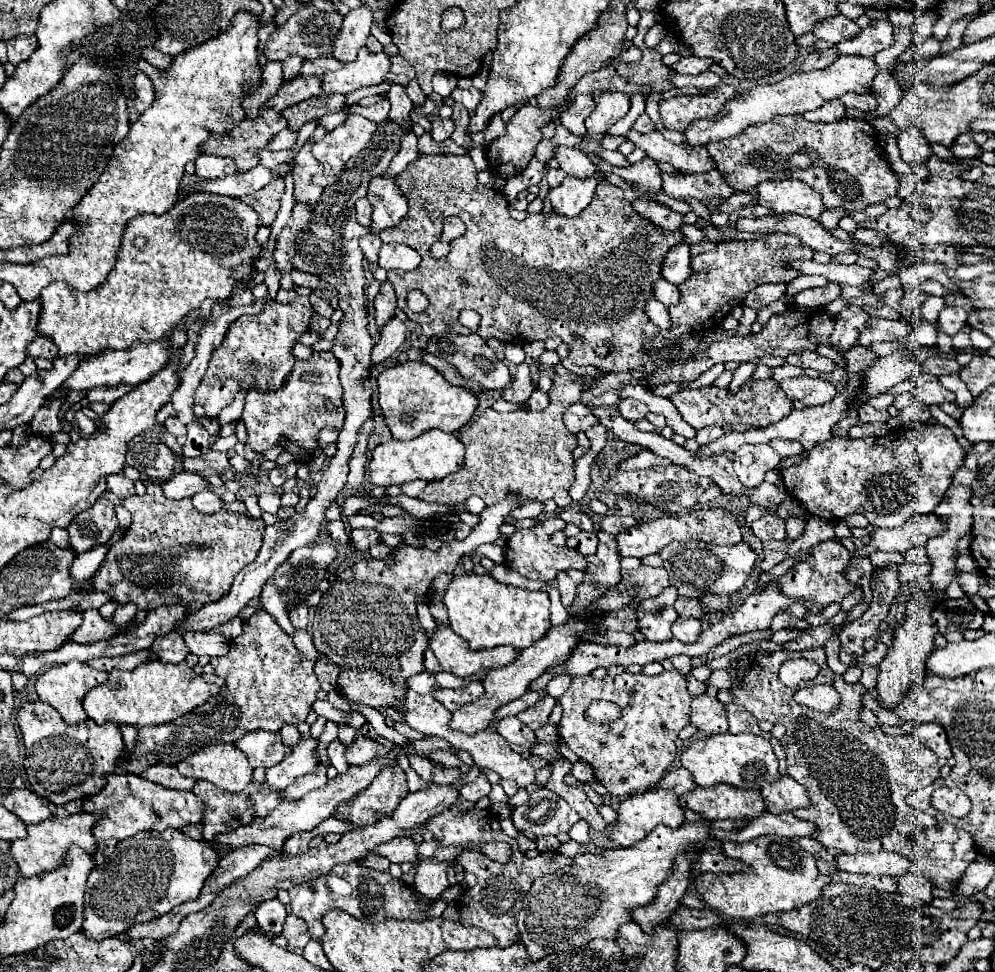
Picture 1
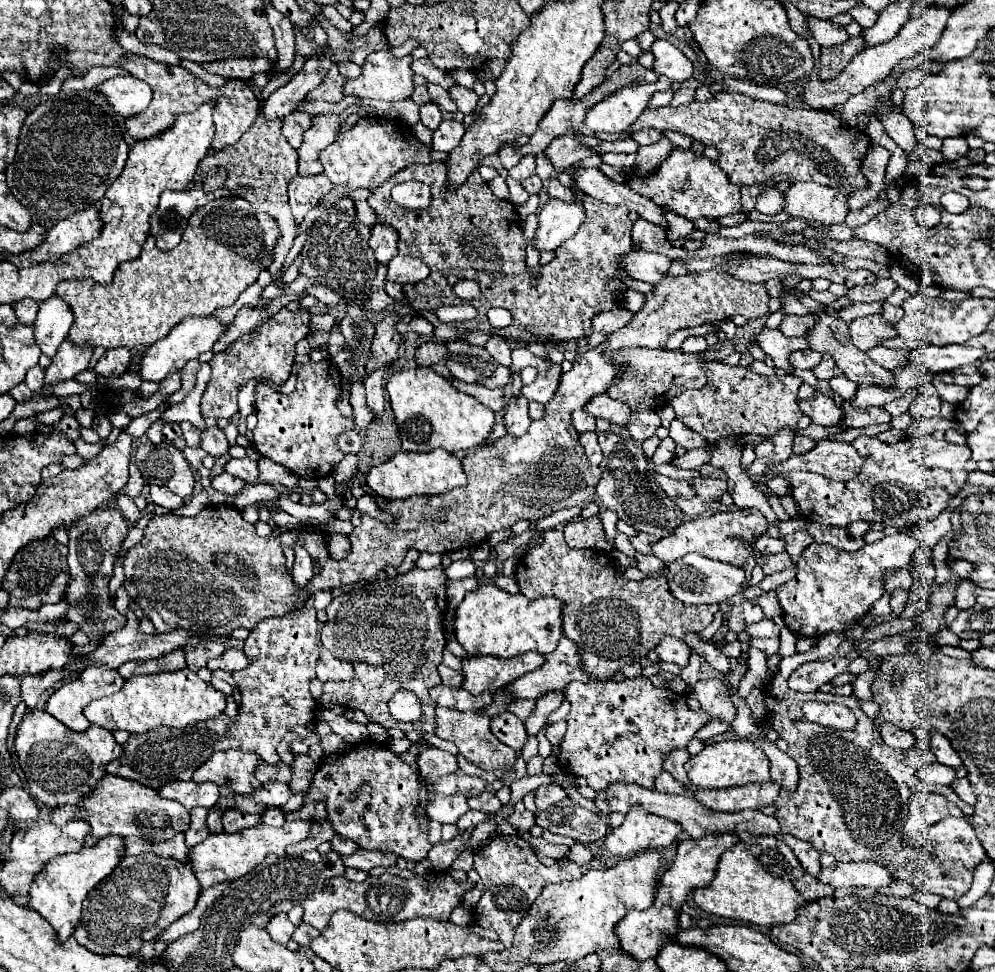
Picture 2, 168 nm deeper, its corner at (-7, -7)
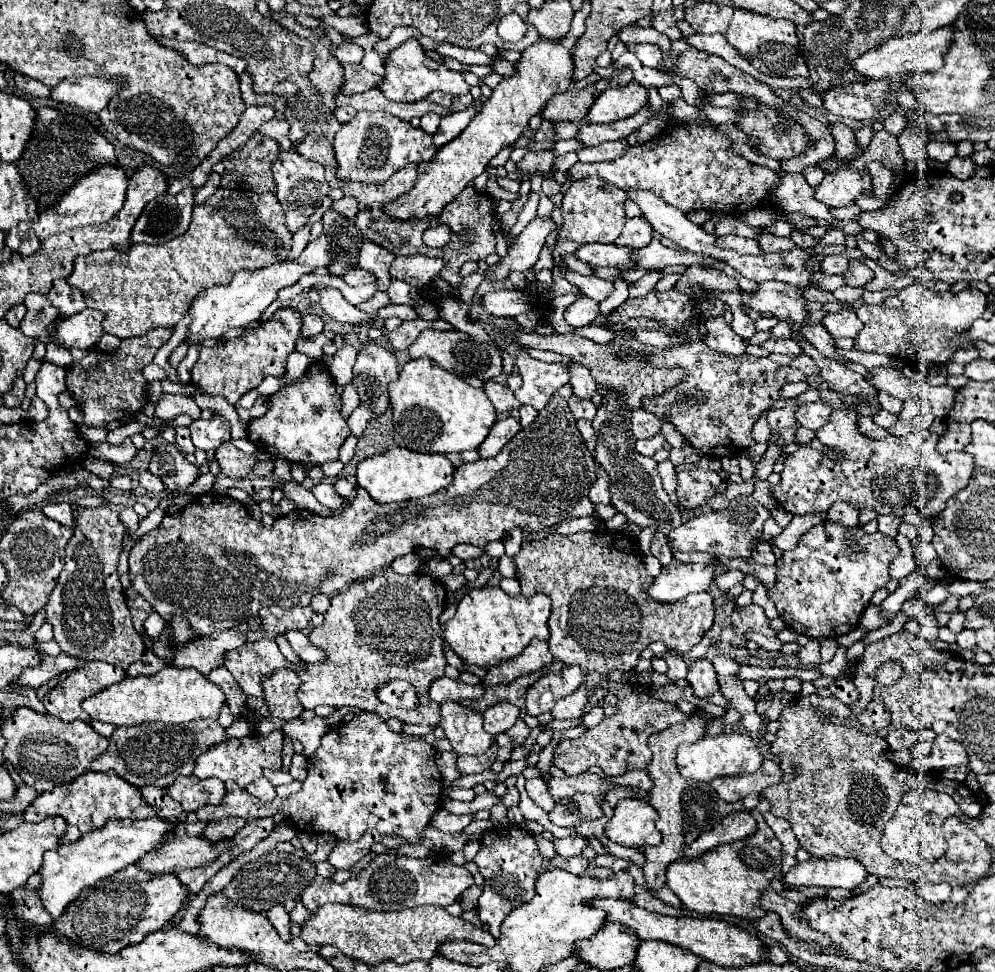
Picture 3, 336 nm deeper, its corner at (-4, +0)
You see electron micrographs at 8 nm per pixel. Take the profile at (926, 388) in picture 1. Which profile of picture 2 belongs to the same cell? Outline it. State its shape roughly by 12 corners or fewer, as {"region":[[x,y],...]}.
{"region":[[918,395],[908,413],[912,419],[940,415],[938,395]]}

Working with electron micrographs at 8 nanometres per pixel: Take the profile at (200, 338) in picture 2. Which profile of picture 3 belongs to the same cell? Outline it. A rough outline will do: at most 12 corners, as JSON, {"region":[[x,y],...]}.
{"region":[[329,234],[295,260],[237,272],[193,300],[193,346],[259,320],[281,288],[327,266]]}

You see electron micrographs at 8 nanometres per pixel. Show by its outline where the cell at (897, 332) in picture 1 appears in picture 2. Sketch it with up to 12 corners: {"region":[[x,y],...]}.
{"region":[[880,315],[854,319],[850,341],[866,352],[892,339],[892,325]]}

